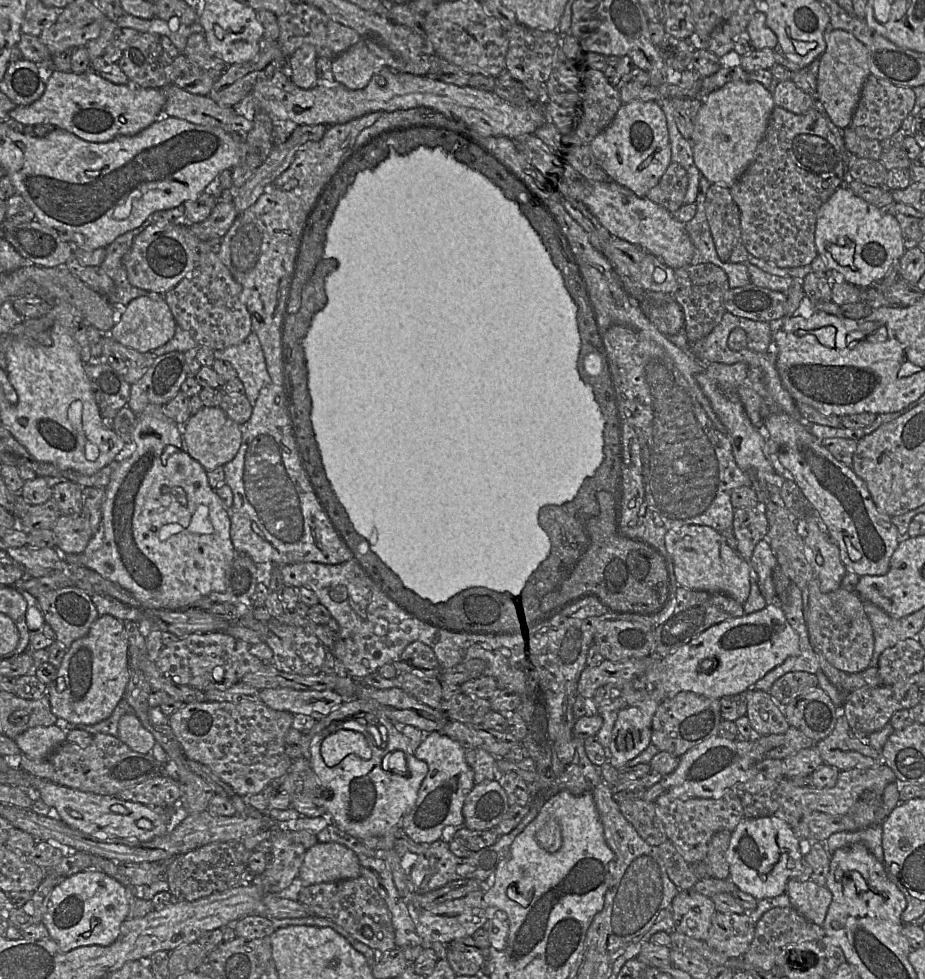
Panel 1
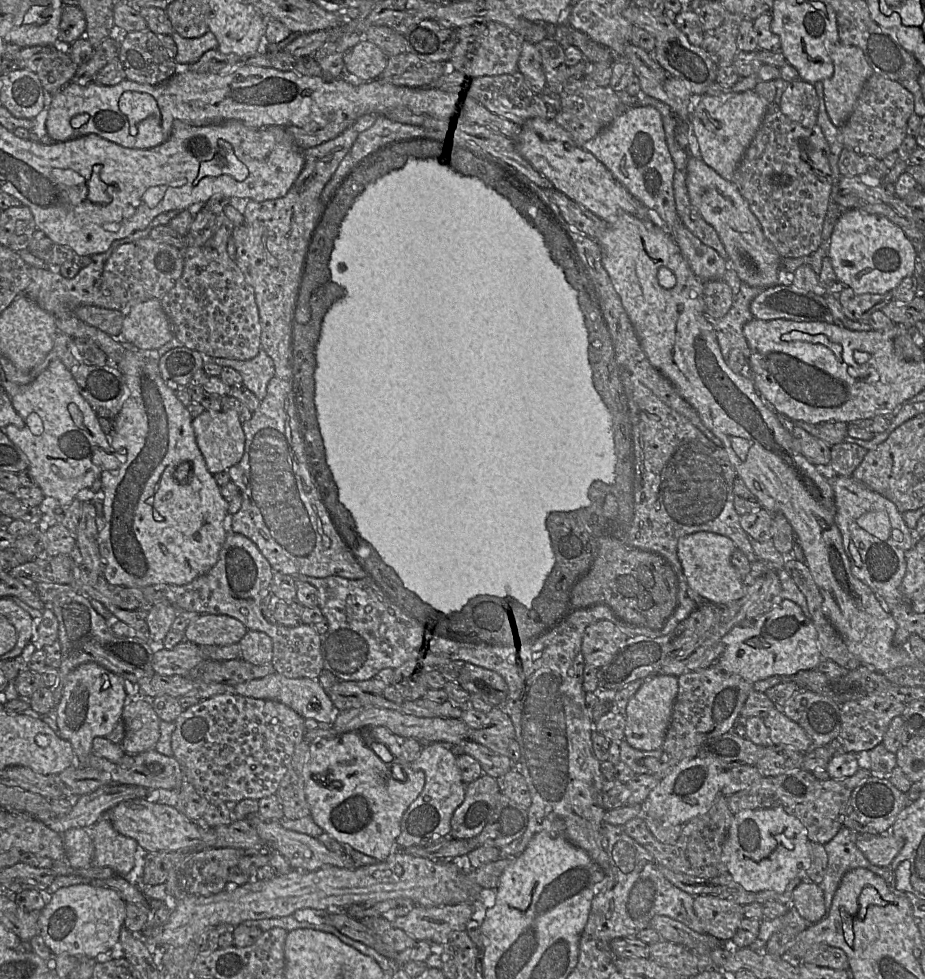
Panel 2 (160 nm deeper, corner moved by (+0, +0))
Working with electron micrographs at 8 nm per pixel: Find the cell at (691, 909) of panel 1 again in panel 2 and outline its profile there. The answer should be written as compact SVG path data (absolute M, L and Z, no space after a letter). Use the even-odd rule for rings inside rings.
M712 895L694 897L694 911L704 933L721 941L731 940L744 918L742 905Z

